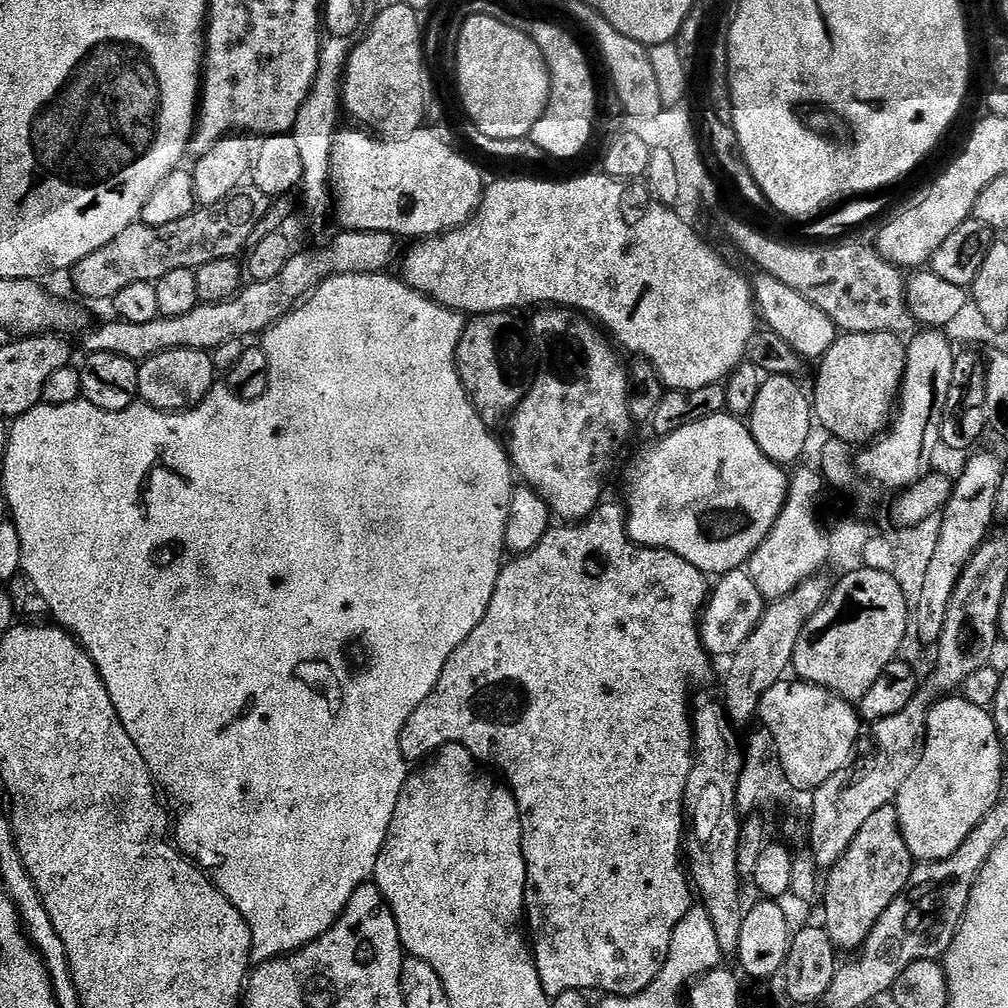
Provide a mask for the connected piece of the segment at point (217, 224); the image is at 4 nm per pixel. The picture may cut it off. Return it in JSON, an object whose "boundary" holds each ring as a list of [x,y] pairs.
{"boundary":[[[245,183],[242,190],[214,202],[214,206],[197,207],[196,211],[170,222],[170,226],[146,226],[139,222],[126,226],[118,238],[113,238],[102,250],[86,254],[82,262],[71,269],[70,277],[88,300],[111,301],[118,290],[130,286],[130,282],[155,282],[170,270],[190,268],[195,270],[214,258],[227,260],[239,257],[247,249],[246,238],[253,233],[254,226],[266,214],[270,198],[251,183]]]}

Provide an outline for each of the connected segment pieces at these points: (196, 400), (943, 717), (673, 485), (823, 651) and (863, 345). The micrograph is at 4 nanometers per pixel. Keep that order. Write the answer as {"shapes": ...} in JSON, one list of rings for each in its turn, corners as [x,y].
{"shapes":[[[[171,348],[143,361],[139,369],[139,399],[152,408],[159,408],[162,412],[182,412],[194,408],[217,387],[218,371],[213,360],[213,353],[208,350]]],[[[967,698],[960,700],[937,699],[928,709],[928,727],[924,730],[924,742],[918,758],[918,766],[906,782],[902,782],[902,790],[898,790],[895,798],[896,813],[900,823],[900,833],[910,850],[913,861],[927,862],[950,858],[966,838],[970,838],[970,830],[990,814],[990,810],[1000,800],[1004,784],[1004,760],[1006,753],[1002,750],[998,730],[992,721],[989,709],[979,708]]],[[[727,411],[714,414],[710,418],[702,418],[698,422],[690,422],[690,426],[682,426],[682,430],[674,430],[674,434],[661,436],[655,442],[657,444],[653,448],[638,453],[629,462],[628,469],[624,472],[625,501],[623,500],[623,503],[626,505],[628,537],[645,548],[661,548],[678,554],[678,558],[686,558],[686,562],[690,562],[690,566],[694,566],[699,572],[711,574],[716,578],[723,576],[726,572],[733,572],[735,568],[744,568],[749,557],[752,556],[752,551],[764,541],[766,534],[778,518],[778,514],[784,509],[784,498],[788,494],[789,473],[781,465],[766,458],[758,442],[754,442],[754,434],[747,423],[741,417],[729,414]]],[[[861,567],[839,578],[828,601],[798,634],[791,671],[797,672],[803,683],[830,690],[849,702],[859,702],[878,682],[878,674],[901,655],[904,635],[910,632],[910,615],[892,572]]],[[[845,332],[818,361],[816,385],[810,388],[812,411],[817,425],[825,428],[833,440],[857,446],[872,440],[889,425],[894,403],[904,380],[908,349],[905,341],[889,332],[858,334]]]]}

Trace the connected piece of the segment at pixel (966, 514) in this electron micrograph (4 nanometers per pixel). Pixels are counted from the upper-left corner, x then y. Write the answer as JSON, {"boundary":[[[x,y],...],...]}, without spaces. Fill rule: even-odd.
{"boundary":[[[973,451],[967,457],[965,469],[952,484],[948,503],[942,509],[942,528],[935,547],[934,558],[927,569],[926,583],[923,585],[922,599],[918,612],[914,615],[914,632],[917,632],[928,646],[935,645],[942,634],[942,622],[946,620],[946,606],[950,604],[950,594],[966,562],[976,552],[977,546],[989,535],[993,527],[992,519],[998,516],[996,499],[998,486],[1002,486],[1005,465],[992,452]],[[989,527],[989,528],[988,528]]]}

